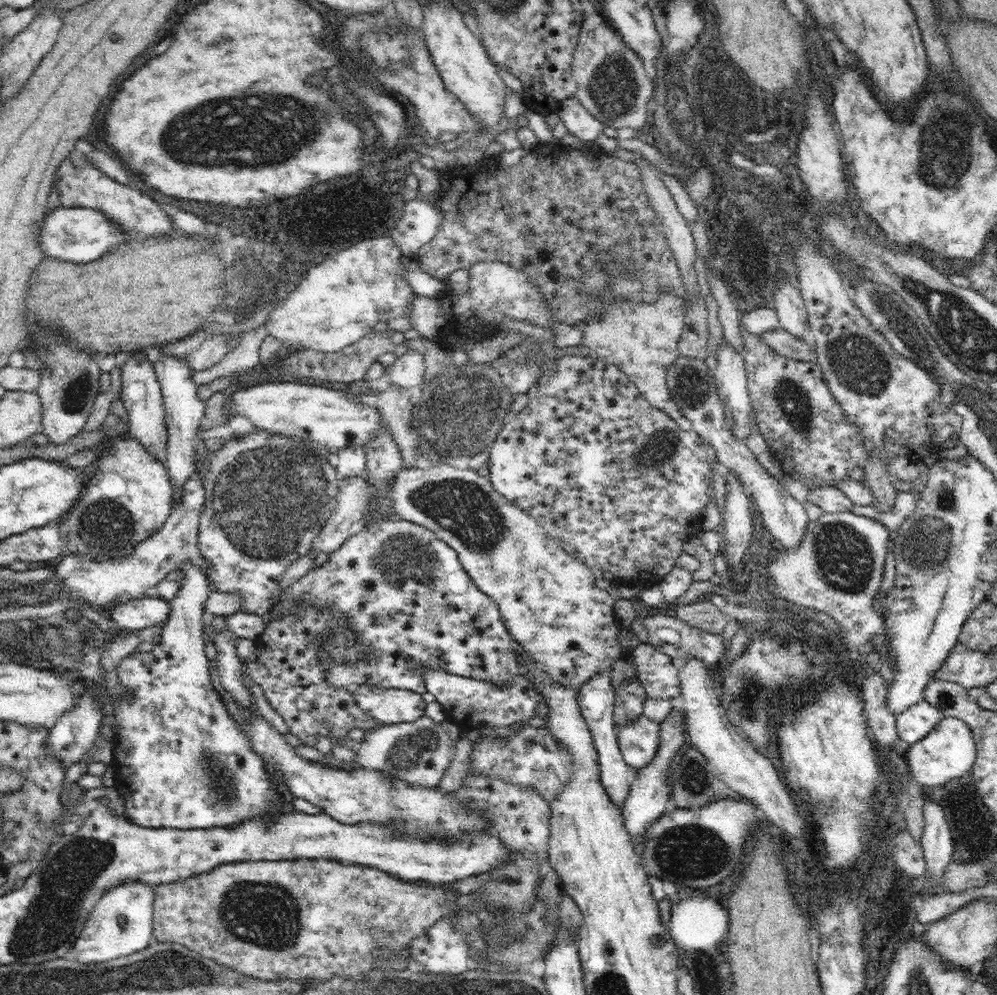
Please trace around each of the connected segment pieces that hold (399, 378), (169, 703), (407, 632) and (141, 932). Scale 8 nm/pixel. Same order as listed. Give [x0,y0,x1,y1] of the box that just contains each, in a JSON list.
[[390,350,426,388],[109,558,283,830],[260,515,521,694],[64,883,152,965]]

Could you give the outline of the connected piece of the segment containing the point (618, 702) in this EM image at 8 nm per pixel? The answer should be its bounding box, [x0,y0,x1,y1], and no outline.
[613,675,647,744]

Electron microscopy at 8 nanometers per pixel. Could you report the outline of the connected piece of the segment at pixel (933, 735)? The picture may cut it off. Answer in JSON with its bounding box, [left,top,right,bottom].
[905,716,977,790]

